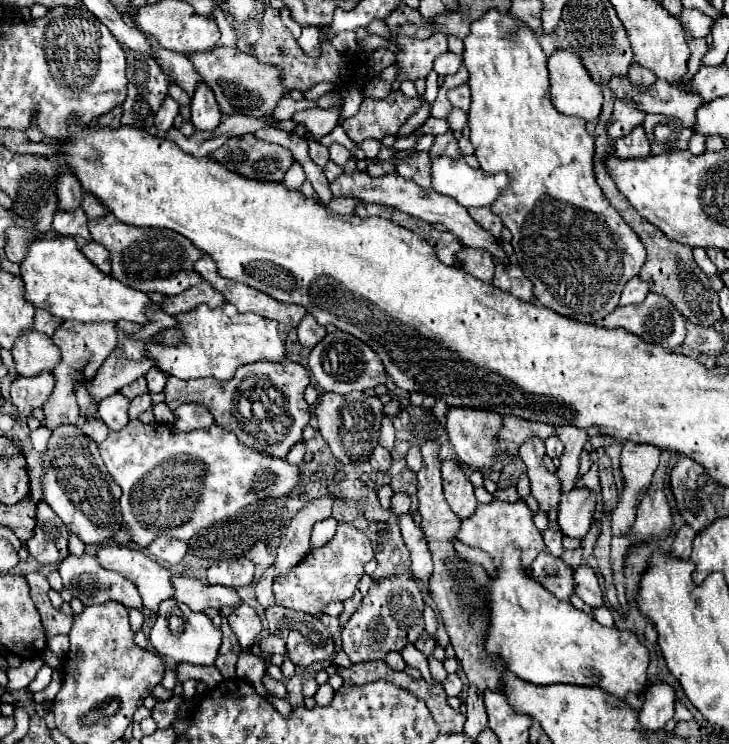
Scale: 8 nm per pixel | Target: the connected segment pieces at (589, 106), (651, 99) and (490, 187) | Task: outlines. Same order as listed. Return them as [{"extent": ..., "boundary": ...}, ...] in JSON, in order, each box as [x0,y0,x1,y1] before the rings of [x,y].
[{"extent":[548,48,602,122],"boundary":[[[558,48],[548,58],[548,70],[550,70],[550,84],[552,84],[552,90],[550,90],[552,104],[556,106],[556,110],[562,114],[570,114],[570,116],[578,116],[588,122],[594,122],[600,114],[602,90],[598,84],[592,82],[592,78],[588,76],[586,68],[580,62],[580,58],[572,50]]]},{"extent":[608,78,702,128],"boundary":[[[612,78],[608,86],[618,98],[626,98],[626,96],[634,98],[640,104],[640,110],[648,114],[664,114],[670,118],[678,118],[684,126],[690,128],[696,122],[694,112],[702,104],[698,96],[686,94],[682,88],[664,80],[658,80],[648,90],[638,90],[636,86],[630,84],[630,80],[622,80],[622,78]]]},{"extent":[432,156,510,208],"boundary":[[[440,156],[440,158],[432,160],[432,186],[434,186],[436,192],[454,198],[456,202],[460,202],[466,208],[470,208],[470,206],[490,206],[498,198],[498,194],[502,194],[508,188],[510,178],[504,172],[486,174],[486,176],[482,172],[484,170],[480,170],[480,168],[470,168],[464,162],[464,158],[452,160],[448,156]]]}]

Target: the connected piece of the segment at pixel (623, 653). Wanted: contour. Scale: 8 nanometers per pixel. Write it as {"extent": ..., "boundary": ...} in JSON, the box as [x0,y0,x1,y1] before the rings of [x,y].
{"extent":[486,546,648,700],"boundary":[[[514,546],[504,550],[502,566],[498,568],[496,578],[490,584],[490,628],[486,636],[488,652],[498,652],[508,670],[518,678],[548,686],[548,684],[576,684],[576,686],[598,686],[618,700],[626,700],[626,694],[640,696],[648,684],[646,668],[648,668],[648,648],[638,640],[632,630],[606,628],[598,624],[594,618],[586,616],[582,610],[574,608],[572,602],[562,602],[548,590],[544,590],[538,582],[528,578],[526,570],[520,568],[520,552]]]}

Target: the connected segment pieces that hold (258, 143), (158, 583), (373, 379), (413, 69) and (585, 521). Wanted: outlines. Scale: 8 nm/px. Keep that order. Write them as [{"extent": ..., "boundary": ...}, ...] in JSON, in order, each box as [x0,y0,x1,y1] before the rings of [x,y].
[{"extent":[212,134,292,182],"boundary":[[[252,134],[230,138],[212,158],[246,178],[282,182],[292,164],[292,154],[276,144],[254,138]]]},{"extent":[98,546,174,610],"boundary":[[[100,546],[98,562],[132,580],[142,596],[144,610],[158,610],[160,602],[174,598],[172,572],[140,550],[126,546]]]},{"extent":[308,330,386,394],"boundary":[[[340,330],[326,334],[312,348],[310,358],[308,358],[308,368],[320,388],[328,392],[338,392],[338,394],[348,394],[354,390],[362,392],[386,382],[386,370],[384,370],[384,364],[380,362],[380,356],[370,346],[354,338],[352,334],[340,332]]]},{"extent":[392,34,448,90],"boundary":[[[434,34],[426,40],[410,38],[410,36],[396,36],[394,42],[398,44],[400,52],[396,54],[396,62],[400,66],[400,76],[394,80],[392,90],[400,90],[402,80],[418,80],[426,78],[432,70],[432,62],[448,52],[448,42],[444,34]]]},{"extent":[558,486,596,540],"boundary":[[[584,486],[572,488],[568,494],[560,498],[560,504],[558,504],[560,530],[570,538],[584,540],[592,524],[594,508],[596,508],[594,494],[590,494]]]}]

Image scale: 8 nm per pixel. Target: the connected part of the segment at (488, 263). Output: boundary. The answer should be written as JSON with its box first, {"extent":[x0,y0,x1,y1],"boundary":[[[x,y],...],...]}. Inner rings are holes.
{"extent":[458,248,494,282],"boundary":[[[462,248],[458,254],[458,260],[464,264],[462,270],[472,274],[474,278],[482,282],[492,282],[494,278],[494,258],[486,250],[472,250],[472,248]]]}

